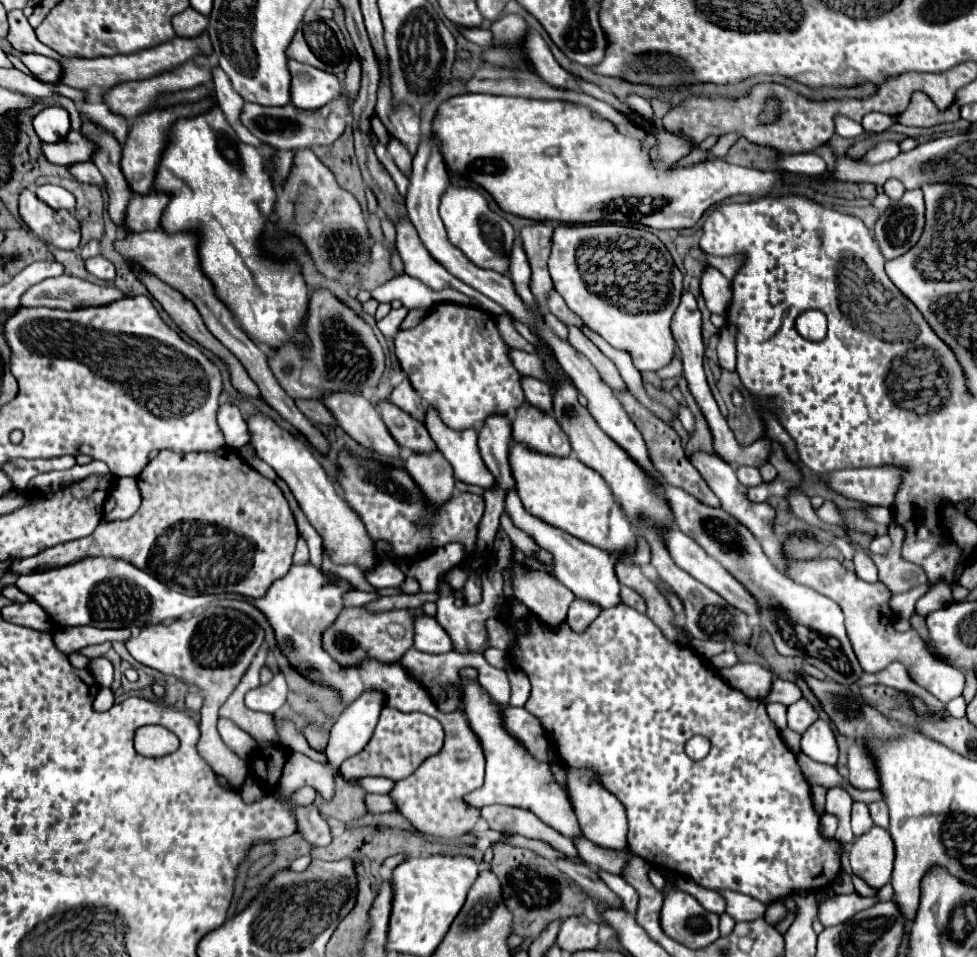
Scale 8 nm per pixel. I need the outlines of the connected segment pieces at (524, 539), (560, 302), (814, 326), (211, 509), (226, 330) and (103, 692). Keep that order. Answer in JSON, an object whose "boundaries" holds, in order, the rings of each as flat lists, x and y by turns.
{"boundaries":[[[502,513,502,517,500,517,500,527,508,533,508,537,510,537,512,543,514,543,514,547,518,547,524,555,528,555,528,557,538,557,540,547,536,547,534,541,532,541,526,533,518,531,518,529,512,525,512,521,510,521,510,517,508,517,506,513]],[[552,291,550,297,548,297,548,309,550,309,550,313,554,313,560,321,564,321,566,325,574,325,574,327,578,327,578,329,586,327,586,325,582,323,582,319,568,309,568,305,564,303,564,299,562,299,556,291]],[[804,311,796,319,796,329,802,337,812,339,812,341,820,341,827,334,827,317,822,311]],[[222,447,218,451,210,451,210,453,172,453,172,451,160,451,146,467,144,471,138,475,138,487,140,487,140,493,142,493,142,505,140,509,126,521,114,521,114,523,104,523,104,525,98,525,96,531,84,539,76,539,72,543,62,543,62,545,56,545,52,549,46,549,34,557,26,557,26,559,16,559,12,563,12,573,36,573,36,571,46,571,46,569,52,569,52,567,62,567,62,565,68,565,68,563,76,563,84,557,116,557,116,559,124,559,136,567,140,567,142,571,148,571,154,579,158,579,160,583,168,585,170,589,174,591,180,591,180,593,186,593,186,595,230,595,230,593,236,593,236,595,242,595,242,597,250,597,250,599,258,599,258,597,264,597,268,593,268,587,280,579,284,573,290,571,292,567,292,555,294,555,294,549,296,549,296,541,298,541,298,529,296,529,296,521,294,521,294,515,290,511,290,505,282,493,282,489,266,479,264,475,260,475,256,469,252,469,240,455,236,449,232,447]],[[156,229,156,231,142,231,142,233,130,233,130,235,124,235,124,237,118,237,114,241,114,247,116,251,124,257,124,259,132,259,132,261,138,261,140,267,144,267,144,271,156,275,160,281,164,281,166,285,174,287,176,291,180,291,186,299,190,299,196,309,200,311,206,327,212,331,212,335,222,341,238,359,240,363,244,363,248,375,256,381,256,385,260,387,260,393,262,397,268,401,268,405,272,409,276,409,288,423,292,423,306,439,312,447,316,447,322,455,328,455,330,451,330,441,326,439,326,435,322,435,322,431,318,427,312,425,312,421,296,407,294,399,286,395,286,391,278,385,276,377,272,375,270,367,268,367,268,361,266,361,266,355,262,353,262,349,250,341,250,337,240,329,236,327,234,323,234,317,232,313,226,309,226,305,222,301,218,301,218,297,214,295,212,291,212,285,210,281,204,277,202,269,200,269,200,263,198,263,198,255,196,255,196,245,198,245,198,237,192,235,192,233,178,233,178,235,166,235,162,229]],[[102,687,94,699,94,709,96,711,108,711,114,705,114,695,108,687]]]}

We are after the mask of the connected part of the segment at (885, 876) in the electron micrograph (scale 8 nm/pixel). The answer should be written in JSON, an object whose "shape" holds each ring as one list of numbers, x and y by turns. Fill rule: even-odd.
{"shape":[[872,827,866,835,858,837,850,847,852,871,870,887,880,889,892,877,894,843,886,829]]}

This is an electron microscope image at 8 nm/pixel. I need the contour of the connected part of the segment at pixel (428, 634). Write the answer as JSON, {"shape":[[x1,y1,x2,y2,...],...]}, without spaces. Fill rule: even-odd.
{"shape":[[420,617,414,625,414,647,424,653,448,653,452,641,434,617]]}

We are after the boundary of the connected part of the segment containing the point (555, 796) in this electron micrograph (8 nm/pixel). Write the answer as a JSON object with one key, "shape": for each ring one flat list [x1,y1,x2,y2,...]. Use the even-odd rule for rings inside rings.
{"shape":[[468,681,468,685,464,685,464,711,468,715,470,727,476,731,480,739,480,745,484,745,484,757,486,757,486,783,482,789,466,795,466,803,474,807,502,803,530,809,538,819,542,819,558,833,566,837,580,835,582,831,578,827,572,805,564,789,558,783,554,783,548,763,536,761,512,735,508,735,502,729,500,705,496,705,496,701,484,691,484,687,480,687,478,681]]}

